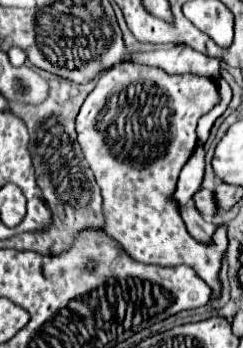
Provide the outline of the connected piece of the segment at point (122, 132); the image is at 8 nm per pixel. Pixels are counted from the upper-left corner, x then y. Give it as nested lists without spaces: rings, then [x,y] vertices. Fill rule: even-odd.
[[[125,61],[113,65],[97,83],[97,87],[85,99],[79,115],[77,115],[77,139],[81,151],[95,175],[95,181],[101,189],[103,197],[103,223],[101,231],[117,241],[121,249],[139,263],[159,265],[159,267],[175,267],[187,265],[195,269],[195,273],[211,287],[211,299],[221,297],[221,263],[223,253],[227,251],[227,225],[219,225],[215,229],[215,237],[207,245],[195,241],[179,213],[179,203],[175,201],[175,185],[183,163],[191,157],[197,147],[197,121],[207,111],[211,111],[221,101],[217,85],[209,77],[199,75],[169,75],[159,67],[139,65],[133,61]],[[117,93],[117,105],[107,109],[109,97]]]

